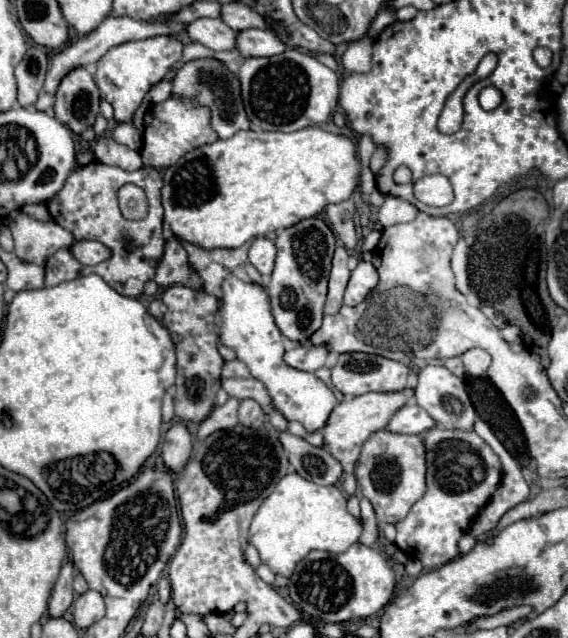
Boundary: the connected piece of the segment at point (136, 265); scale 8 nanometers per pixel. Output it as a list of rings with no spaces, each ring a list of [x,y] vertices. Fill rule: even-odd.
[[[90,162],[78,170],[74,170],[64,188],[48,200],[48,212],[64,230],[68,230],[74,240],[100,240],[112,250],[112,258],[100,262],[96,266],[82,266],[68,248],[54,252],[46,260],[46,286],[56,286],[64,280],[74,280],[86,274],[98,274],[122,296],[140,296],[144,292],[144,284],[154,278],[154,270],[164,254],[164,234],[162,234],[162,204],[160,204],[160,186],[162,176],[156,168],[144,166],[134,172],[126,172],[116,166]],[[126,182],[136,182],[148,192],[150,212],[144,220],[126,220],[118,208],[118,190]]]

